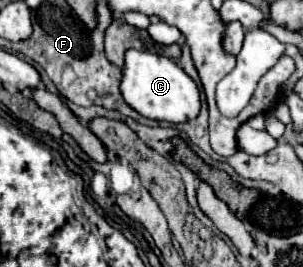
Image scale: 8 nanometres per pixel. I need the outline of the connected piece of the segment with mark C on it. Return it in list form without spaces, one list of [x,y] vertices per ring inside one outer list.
[[[129,49],[125,53],[121,95],[137,113],[157,121],[187,123],[195,119],[201,111],[201,93],[197,83],[183,71],[177,61],[149,51]]]

